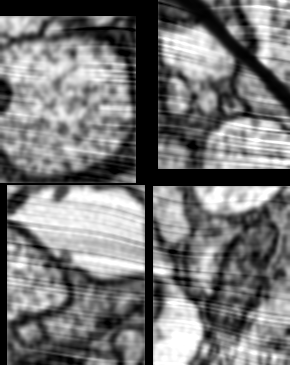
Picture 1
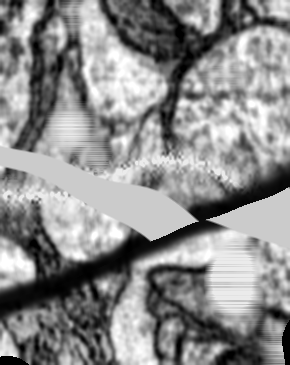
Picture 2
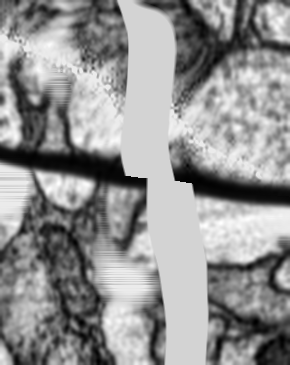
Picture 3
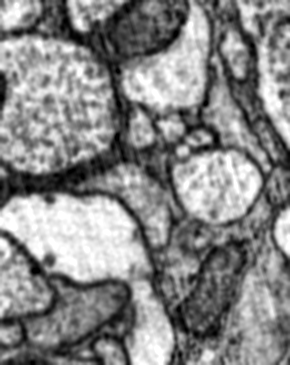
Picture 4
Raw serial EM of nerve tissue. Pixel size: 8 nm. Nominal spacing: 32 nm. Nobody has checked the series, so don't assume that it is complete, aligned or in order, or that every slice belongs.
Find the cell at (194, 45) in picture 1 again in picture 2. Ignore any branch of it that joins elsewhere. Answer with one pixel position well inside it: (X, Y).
(118, 78)

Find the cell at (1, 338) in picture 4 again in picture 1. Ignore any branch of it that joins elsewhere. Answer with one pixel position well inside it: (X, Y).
(28, 331)

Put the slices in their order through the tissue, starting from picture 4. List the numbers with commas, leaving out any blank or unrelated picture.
4, 3, 2, 1

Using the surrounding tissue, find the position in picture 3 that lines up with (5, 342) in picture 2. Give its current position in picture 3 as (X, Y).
(1, 352)

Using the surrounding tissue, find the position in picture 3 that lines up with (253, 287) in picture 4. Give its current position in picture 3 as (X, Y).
(37, 267)

